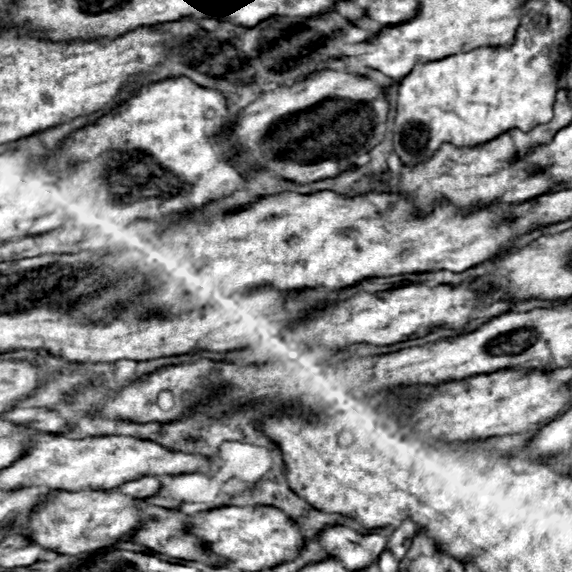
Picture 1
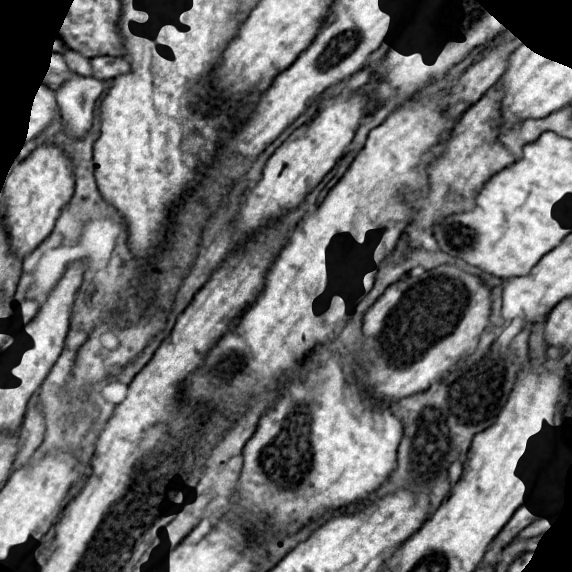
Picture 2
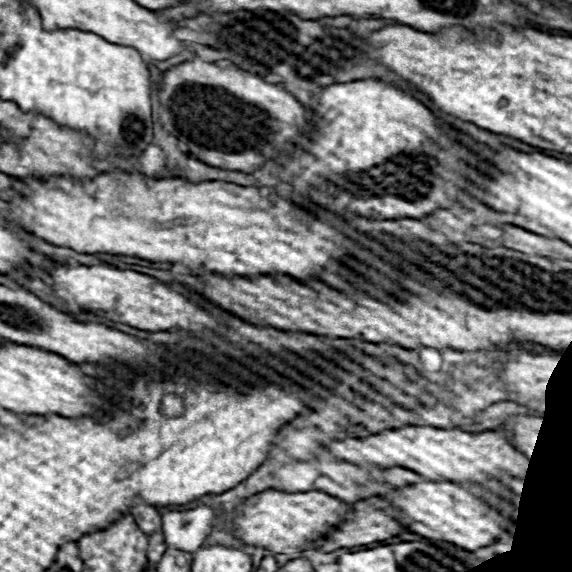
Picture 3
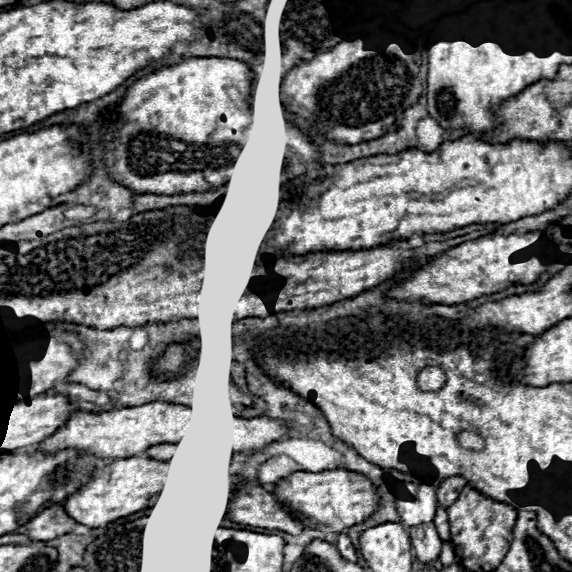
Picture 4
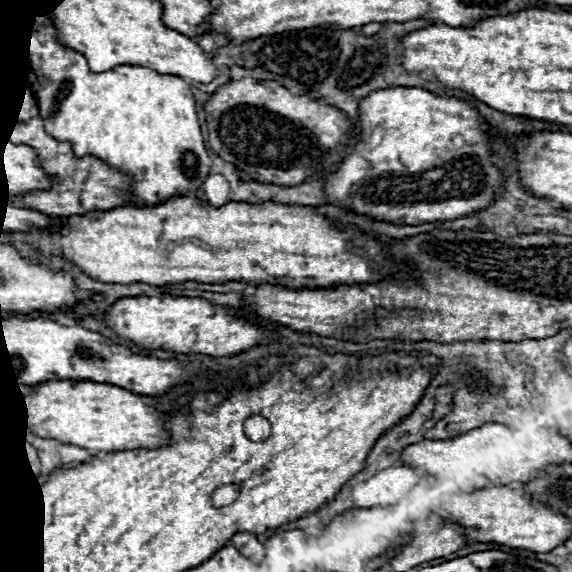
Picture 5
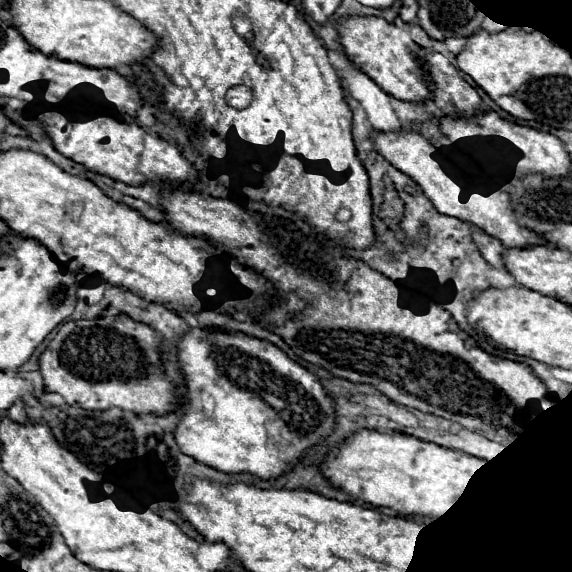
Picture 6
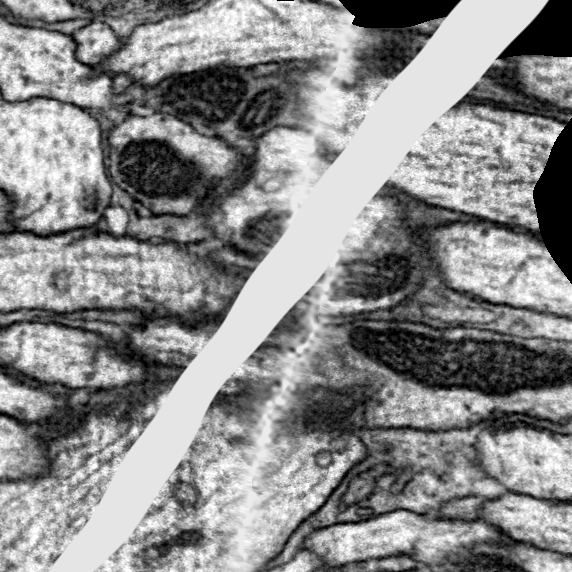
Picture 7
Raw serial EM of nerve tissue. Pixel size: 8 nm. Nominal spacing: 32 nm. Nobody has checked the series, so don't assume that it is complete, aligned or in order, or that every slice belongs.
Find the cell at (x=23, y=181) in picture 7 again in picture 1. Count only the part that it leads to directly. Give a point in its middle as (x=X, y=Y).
(x=466, y=99)

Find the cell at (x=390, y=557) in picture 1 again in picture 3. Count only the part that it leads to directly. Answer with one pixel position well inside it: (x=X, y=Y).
(x=155, y=547)

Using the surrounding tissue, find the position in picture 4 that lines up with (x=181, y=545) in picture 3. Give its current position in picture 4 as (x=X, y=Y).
(x=419, y=518)

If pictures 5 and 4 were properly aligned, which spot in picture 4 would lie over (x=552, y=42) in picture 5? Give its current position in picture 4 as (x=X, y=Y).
(x=42, y=33)

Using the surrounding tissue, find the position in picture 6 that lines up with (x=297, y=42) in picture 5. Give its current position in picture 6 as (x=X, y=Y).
(x=93, y=457)

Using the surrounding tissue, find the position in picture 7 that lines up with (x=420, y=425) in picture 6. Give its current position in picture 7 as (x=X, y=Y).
(x=496, y=316)

